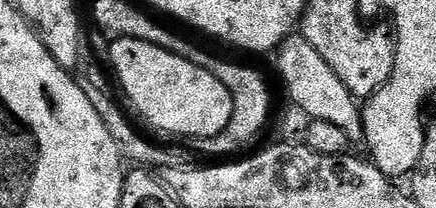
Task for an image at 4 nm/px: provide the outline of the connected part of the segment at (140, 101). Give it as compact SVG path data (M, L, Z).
M123 38L108 46L109 60L117 71L117 80L126 98L151 127L170 132L173 136L206 140L217 136L219 130L231 122L231 94L215 74L151 42Z

